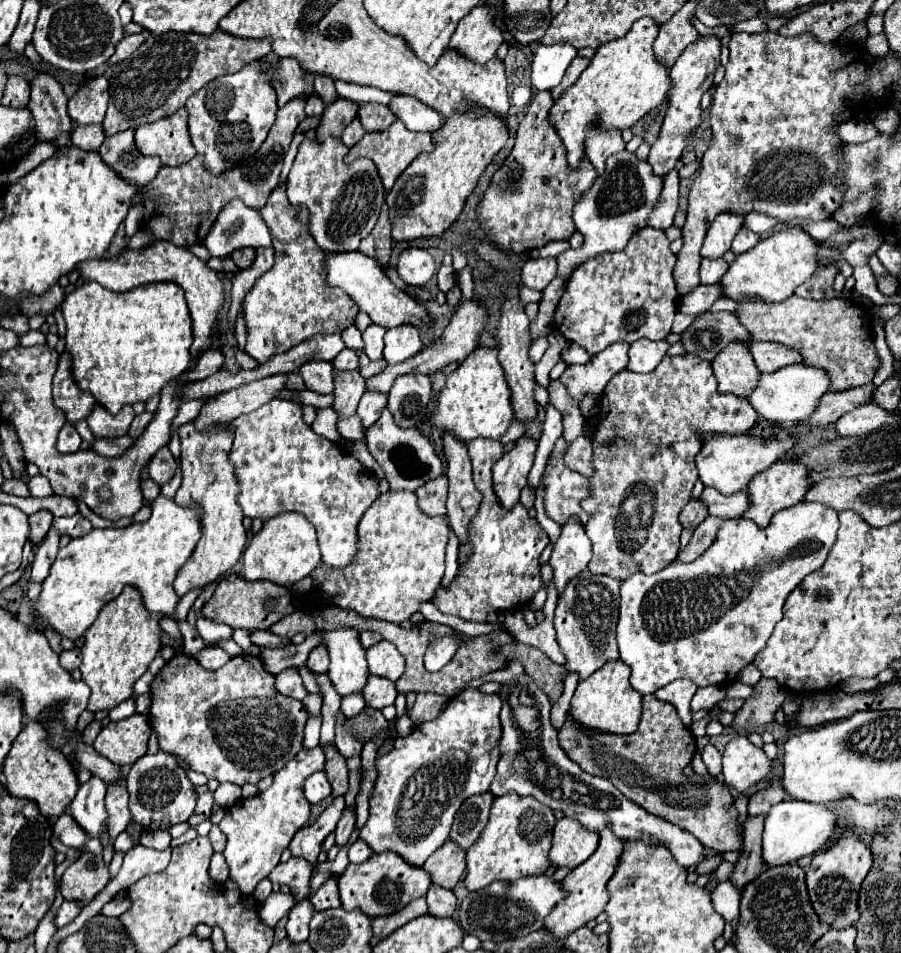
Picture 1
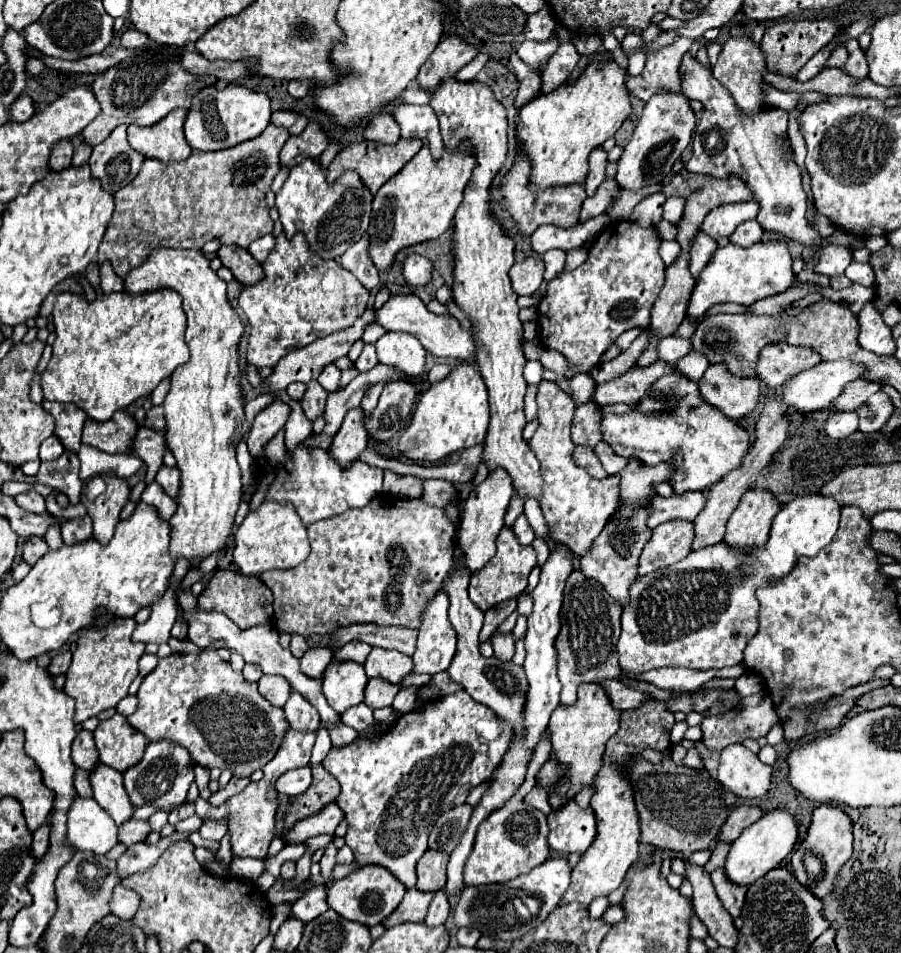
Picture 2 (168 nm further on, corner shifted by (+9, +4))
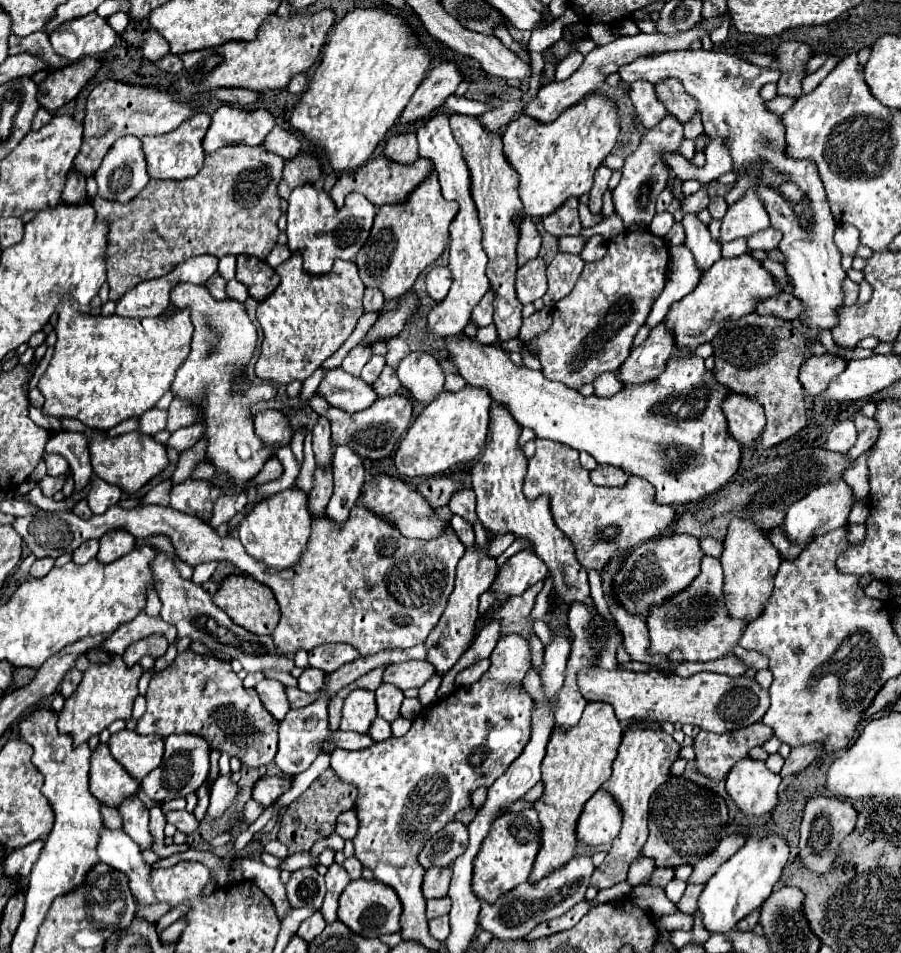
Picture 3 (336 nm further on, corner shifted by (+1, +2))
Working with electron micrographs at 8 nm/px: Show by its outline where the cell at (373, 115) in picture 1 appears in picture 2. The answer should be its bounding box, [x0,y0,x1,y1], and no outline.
[363,113,401,143]

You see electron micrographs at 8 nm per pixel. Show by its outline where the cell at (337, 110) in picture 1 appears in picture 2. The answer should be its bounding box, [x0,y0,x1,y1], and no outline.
[281,119,329,167]

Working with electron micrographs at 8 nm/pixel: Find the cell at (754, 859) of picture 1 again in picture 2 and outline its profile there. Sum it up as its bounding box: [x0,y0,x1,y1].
[711,869,745,917]

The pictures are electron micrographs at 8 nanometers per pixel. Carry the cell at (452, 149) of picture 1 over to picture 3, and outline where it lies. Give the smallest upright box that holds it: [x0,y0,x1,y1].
[355,173,457,301]

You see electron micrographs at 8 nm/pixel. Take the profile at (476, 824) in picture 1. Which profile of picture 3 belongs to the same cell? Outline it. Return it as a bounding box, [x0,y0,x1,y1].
[417,821,469,869]

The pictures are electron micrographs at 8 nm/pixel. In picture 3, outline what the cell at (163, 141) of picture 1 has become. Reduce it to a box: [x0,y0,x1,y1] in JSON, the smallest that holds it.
[143,113,211,179]

